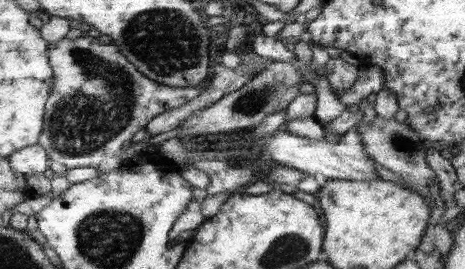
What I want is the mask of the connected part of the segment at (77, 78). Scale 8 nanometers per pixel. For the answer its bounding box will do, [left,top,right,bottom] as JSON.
[39,35,202,169]

